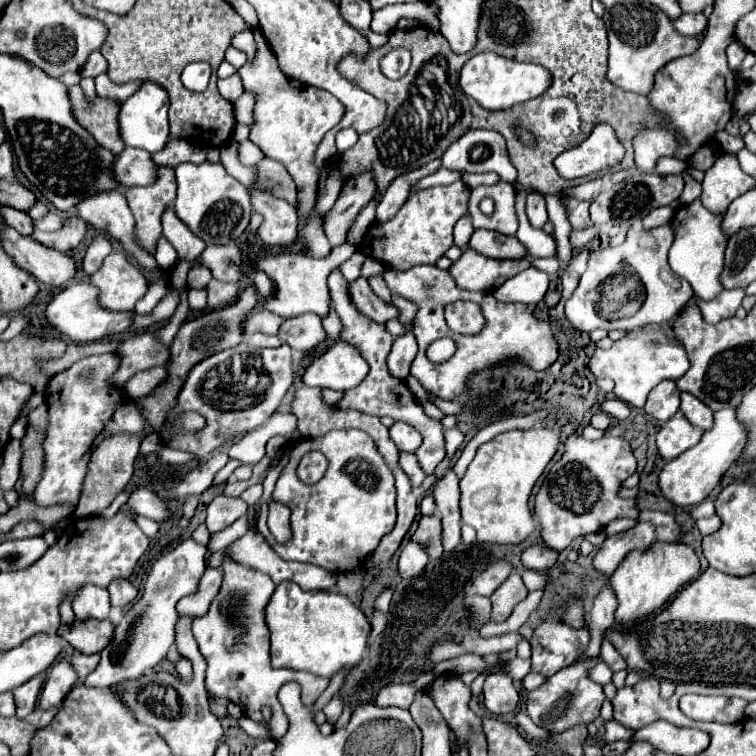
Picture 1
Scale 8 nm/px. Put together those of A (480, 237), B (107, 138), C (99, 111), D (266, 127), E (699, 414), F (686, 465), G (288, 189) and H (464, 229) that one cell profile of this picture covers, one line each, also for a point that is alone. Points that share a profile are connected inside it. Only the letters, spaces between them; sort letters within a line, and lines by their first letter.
A
B C
D
E
F
G
H

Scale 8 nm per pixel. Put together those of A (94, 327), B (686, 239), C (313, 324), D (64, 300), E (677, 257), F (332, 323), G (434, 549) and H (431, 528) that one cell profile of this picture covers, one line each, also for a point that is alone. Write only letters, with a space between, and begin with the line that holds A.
A D
B E
C
F
G H

